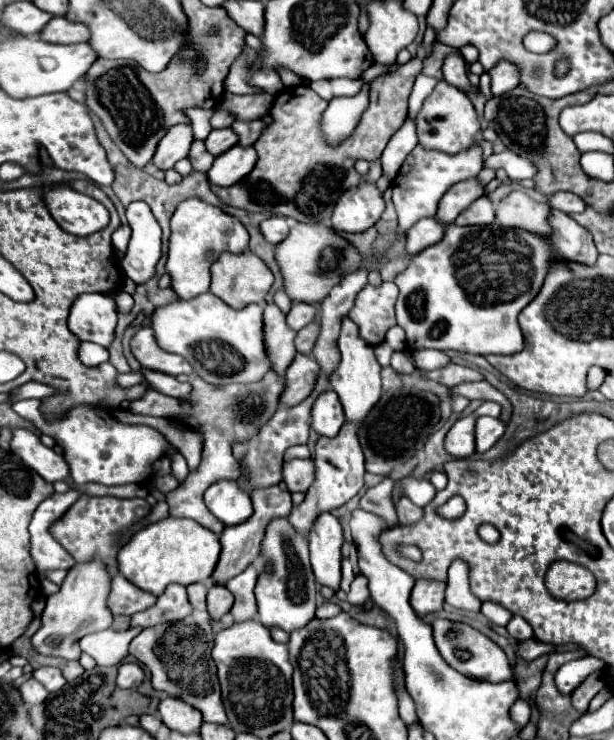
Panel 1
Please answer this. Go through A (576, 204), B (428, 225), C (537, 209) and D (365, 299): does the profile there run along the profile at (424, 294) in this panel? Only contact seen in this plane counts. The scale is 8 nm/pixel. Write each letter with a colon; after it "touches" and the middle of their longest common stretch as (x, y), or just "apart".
A: touches (561, 210)
B: touches (430, 245)
C: touches (526, 229)
D: touches (396, 301)

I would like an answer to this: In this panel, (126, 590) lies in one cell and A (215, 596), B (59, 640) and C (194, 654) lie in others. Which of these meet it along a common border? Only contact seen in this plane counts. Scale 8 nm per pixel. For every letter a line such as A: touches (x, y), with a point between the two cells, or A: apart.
A: apart
B: touches (107, 596)
C: apart

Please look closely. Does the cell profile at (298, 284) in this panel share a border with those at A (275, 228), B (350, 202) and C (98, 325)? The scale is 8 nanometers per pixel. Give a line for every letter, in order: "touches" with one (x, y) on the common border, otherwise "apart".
A: touches (286, 235)
B: touches (332, 228)
C: apart

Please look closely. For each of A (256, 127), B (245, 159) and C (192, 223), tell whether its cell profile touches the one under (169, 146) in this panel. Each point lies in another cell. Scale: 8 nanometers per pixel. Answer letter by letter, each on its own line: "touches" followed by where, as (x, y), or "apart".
A: apart
B: apart
C: apart

